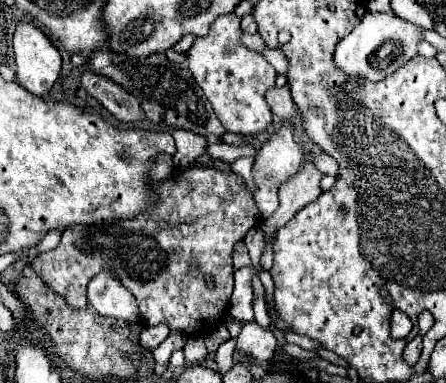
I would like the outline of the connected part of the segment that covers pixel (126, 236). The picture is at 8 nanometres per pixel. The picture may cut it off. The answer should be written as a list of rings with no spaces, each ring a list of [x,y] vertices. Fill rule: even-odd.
[[[187,168],[177,172],[173,178],[167,178],[153,186],[157,194],[157,204],[143,212],[133,220],[115,222],[103,228],[97,226],[75,226],[65,230],[61,236],[61,244],[55,250],[39,254],[31,266],[35,268],[37,276],[49,284],[57,294],[61,294],[71,306],[85,308],[87,284],[89,280],[99,274],[101,270],[113,272],[121,278],[123,286],[137,298],[137,306],[141,312],[141,320],[147,326],[155,326],[167,322],[171,330],[179,330],[189,336],[205,336],[213,332],[227,314],[229,298],[233,292],[233,244],[243,240],[245,234],[261,222],[261,214],[255,206],[253,194],[249,192],[247,184],[237,174],[225,174],[217,168]],[[191,258],[199,264],[199,274],[189,274]],[[203,276],[213,276],[213,286],[209,286]]]

